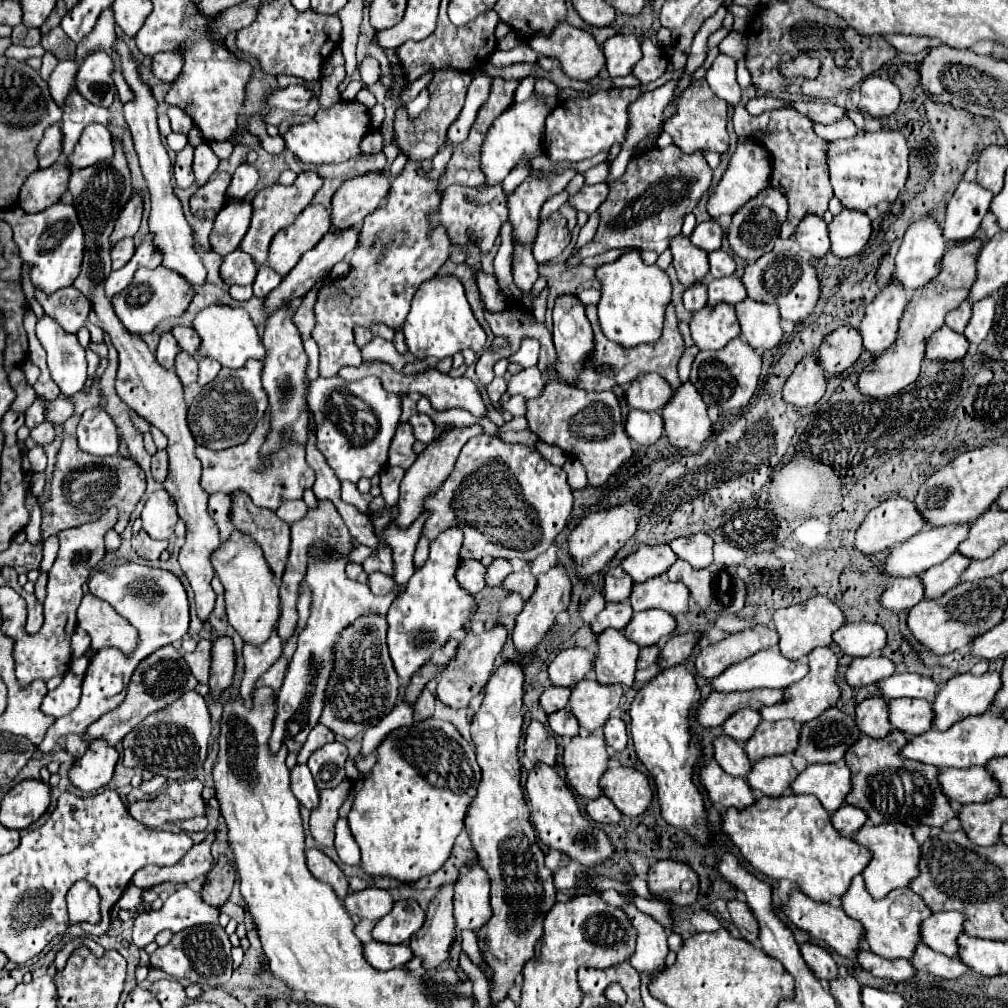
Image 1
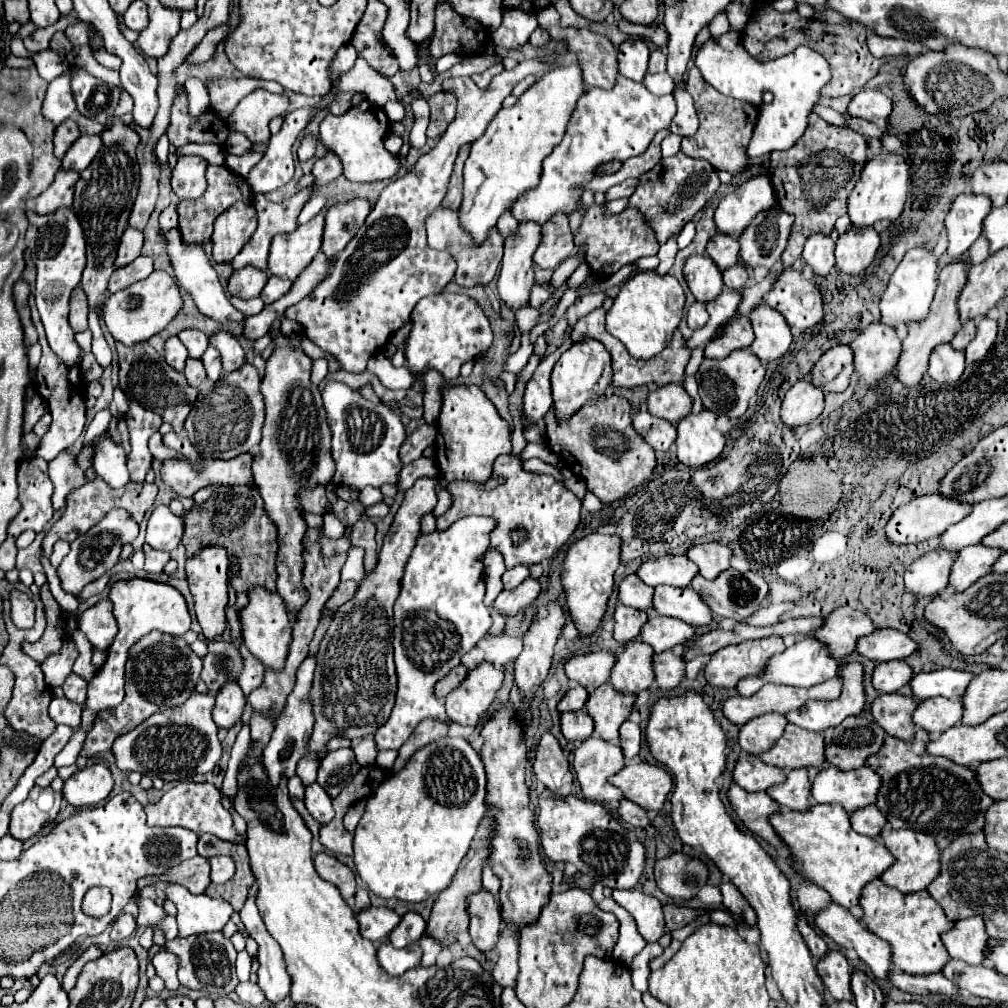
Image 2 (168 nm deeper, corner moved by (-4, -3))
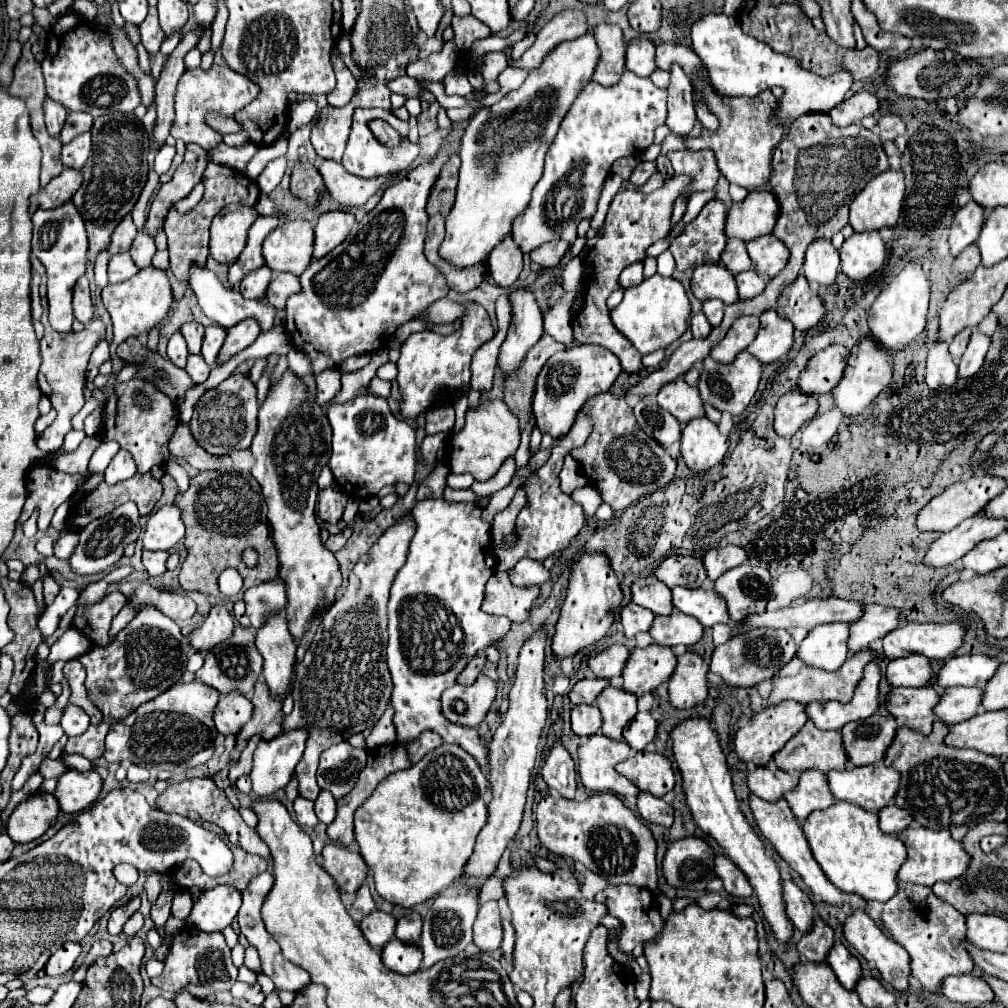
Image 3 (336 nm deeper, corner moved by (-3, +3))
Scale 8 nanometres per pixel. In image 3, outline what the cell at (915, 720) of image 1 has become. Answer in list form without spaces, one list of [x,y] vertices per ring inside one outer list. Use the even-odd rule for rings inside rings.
[[[950,687],[940,695],[938,705],[934,705],[934,715],[948,727],[966,721],[976,715],[982,699],[982,689],[976,687]]]

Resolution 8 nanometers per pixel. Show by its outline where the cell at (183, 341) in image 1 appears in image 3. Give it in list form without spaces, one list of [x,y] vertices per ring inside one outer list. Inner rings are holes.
[[[186,323],[186,325],[182,325],[180,333],[182,333],[184,339],[186,339],[188,351],[190,351],[190,353],[200,353],[202,339],[204,339],[204,327],[202,327],[200,323]]]

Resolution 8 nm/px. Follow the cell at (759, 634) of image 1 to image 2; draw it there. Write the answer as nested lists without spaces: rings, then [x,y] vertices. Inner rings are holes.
[[[777,635],[723,647],[711,655],[705,679],[715,687],[731,689],[745,677],[761,677],[769,659],[783,649],[783,639]]]

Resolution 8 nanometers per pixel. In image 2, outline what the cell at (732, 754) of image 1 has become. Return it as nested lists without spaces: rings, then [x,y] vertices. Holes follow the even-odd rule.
[[[743,753],[739,757],[739,761],[735,765],[735,773],[733,773],[735,783],[741,785],[749,793],[767,791],[769,787],[783,783],[785,777],[787,777],[785,769],[773,767],[773,765],[765,765],[759,757],[743,755]]]

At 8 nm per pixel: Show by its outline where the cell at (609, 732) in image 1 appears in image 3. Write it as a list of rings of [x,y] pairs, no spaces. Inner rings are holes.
[[[638,713],[634,721],[624,729],[624,739],[632,747],[632,751],[642,751],[656,733],[656,721],[652,719],[650,713]]]

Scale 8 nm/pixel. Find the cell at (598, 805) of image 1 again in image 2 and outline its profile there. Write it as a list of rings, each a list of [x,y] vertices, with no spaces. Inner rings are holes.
[[[623,799],[621,805],[619,805],[619,817],[631,825],[631,827],[649,827],[651,825],[651,819],[647,815],[647,811],[643,807],[639,807],[637,803],[631,803],[629,799]]]

